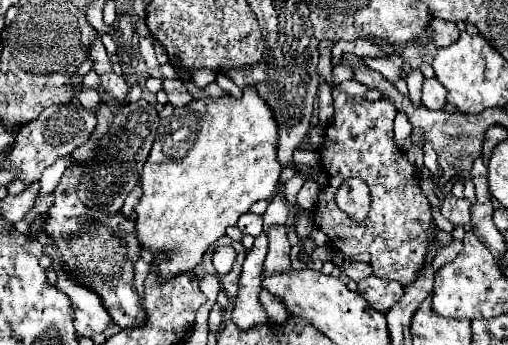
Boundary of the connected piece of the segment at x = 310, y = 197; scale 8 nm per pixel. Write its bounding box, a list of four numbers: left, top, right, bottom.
[297,180,319,210]

